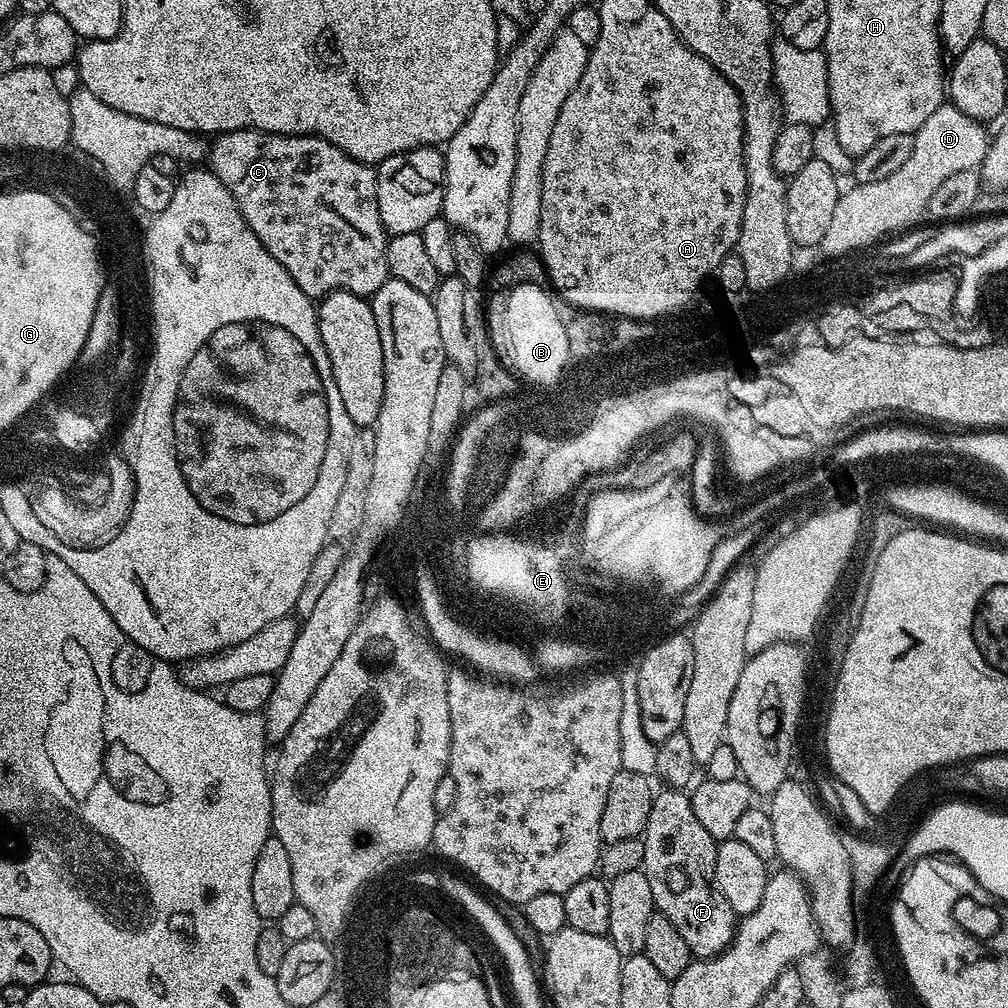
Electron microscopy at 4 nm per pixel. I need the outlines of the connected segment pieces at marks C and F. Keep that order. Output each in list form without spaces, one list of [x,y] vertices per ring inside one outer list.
[[[243,128],[237,132],[219,133],[213,140],[216,141],[210,144],[206,152],[207,167],[218,178],[218,182],[222,182],[222,186],[226,186],[226,190],[230,190],[242,218],[246,218],[250,230],[254,230],[254,234],[258,234],[258,242],[262,242],[262,246],[266,246],[270,255],[287,270],[290,278],[294,278],[296,285],[307,296],[323,298],[332,292],[352,292],[355,296],[371,298],[390,279],[386,262],[386,250],[390,237],[384,231],[384,223],[378,214],[378,186],[376,185],[376,168],[373,165],[363,164],[350,158],[350,154],[338,150],[338,146],[326,142],[320,136],[287,136],[277,132],[257,132],[254,128]]]
[[[665,787],[652,797],[650,818],[644,827],[644,867],[650,882],[656,912],[674,922],[678,934],[686,938],[693,957],[717,956],[732,944],[738,917],[730,910],[730,902],[716,888],[714,862],[716,841],[698,822],[692,797],[687,791]]]

